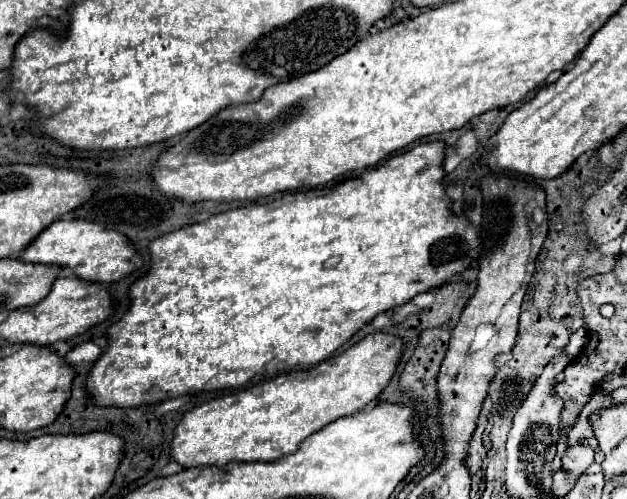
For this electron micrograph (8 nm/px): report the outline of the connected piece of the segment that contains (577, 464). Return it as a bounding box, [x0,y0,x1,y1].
[561,445,593,483]

